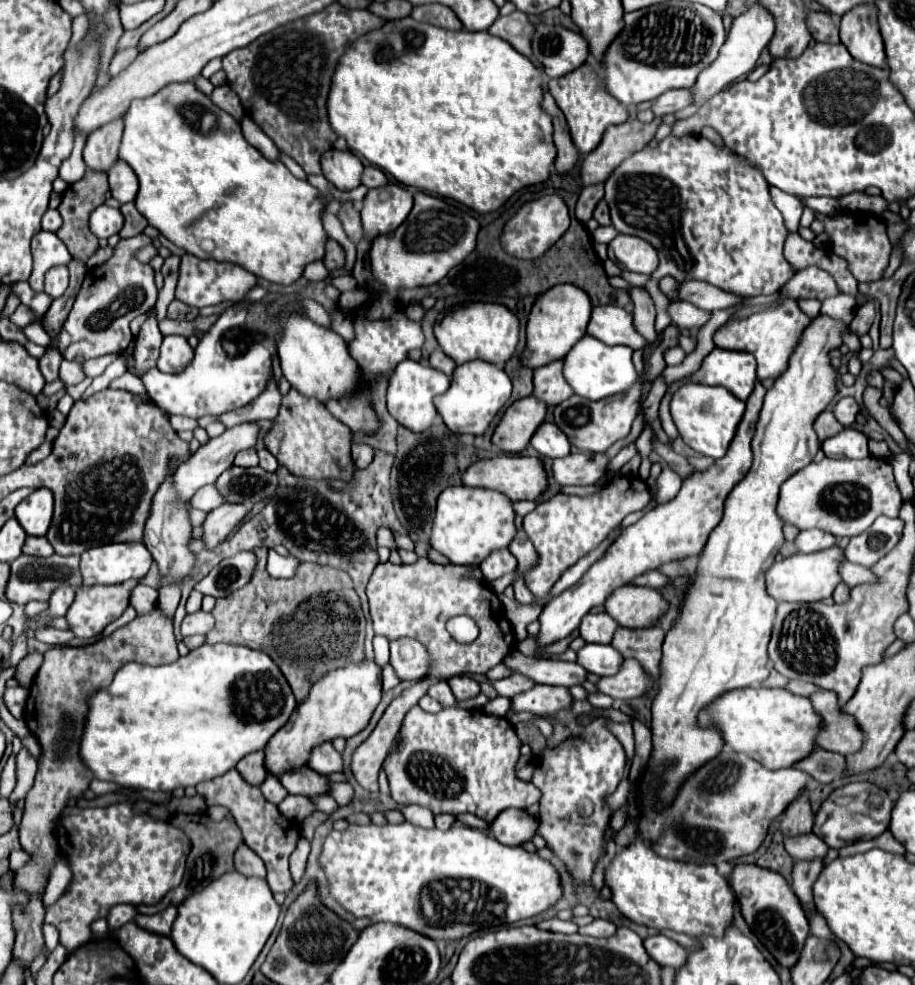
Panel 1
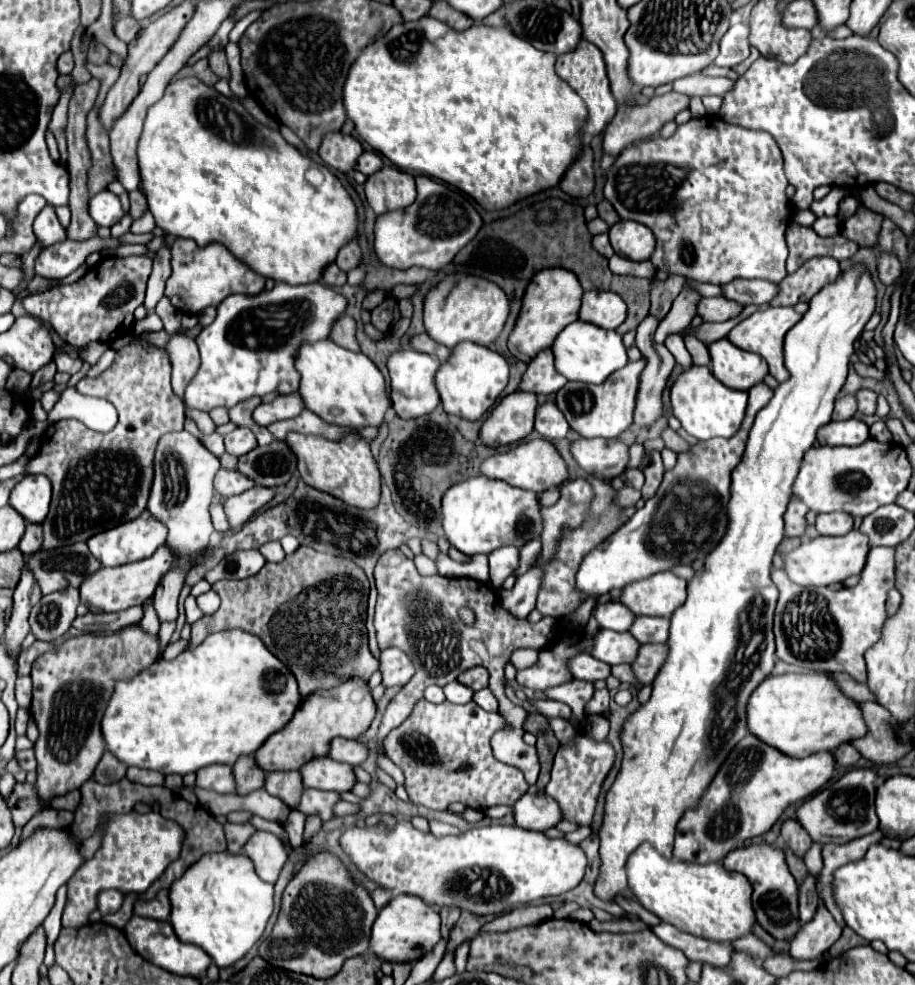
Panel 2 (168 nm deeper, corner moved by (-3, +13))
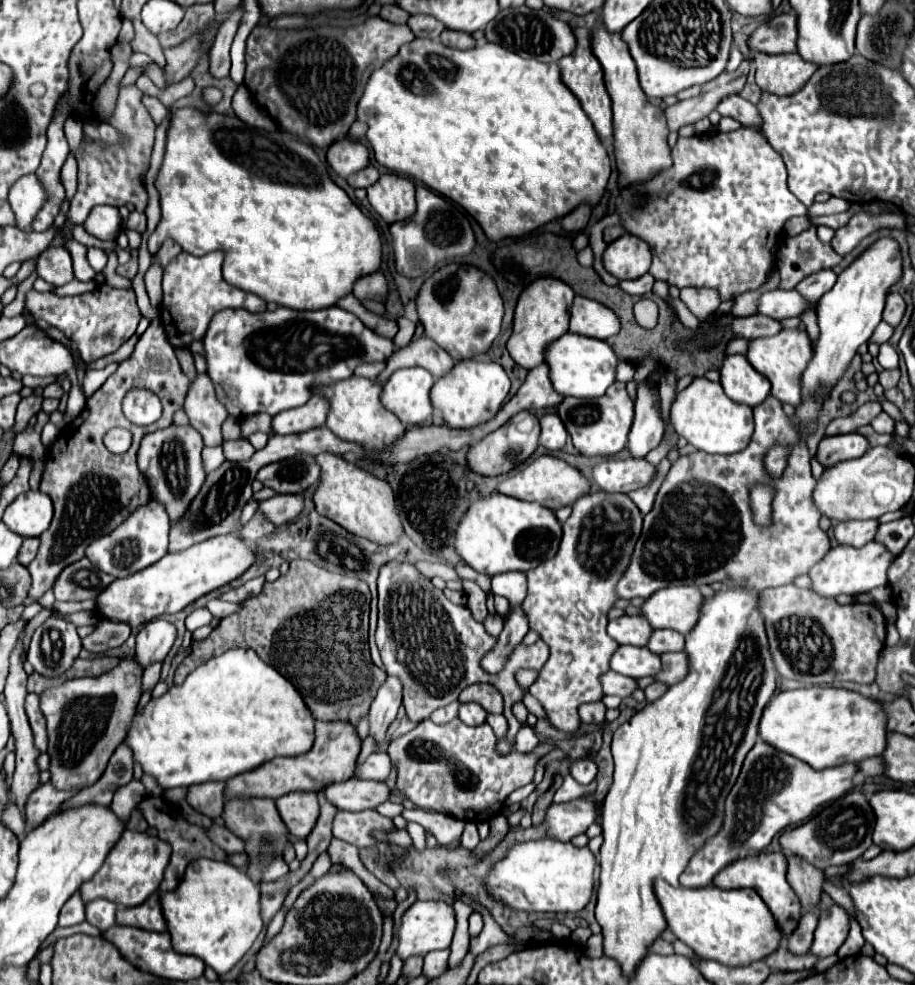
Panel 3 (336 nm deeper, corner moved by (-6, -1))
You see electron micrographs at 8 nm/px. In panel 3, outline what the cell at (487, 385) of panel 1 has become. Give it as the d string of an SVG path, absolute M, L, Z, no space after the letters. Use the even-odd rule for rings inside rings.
M477 355L471 359L459 361L447 375L443 375L443 379L437 379L431 389L433 407L441 409L443 419L449 427L467 429L467 427L487 423L497 415L497 411L503 407L505 397L509 395L511 381L505 369L499 363L481 359Z

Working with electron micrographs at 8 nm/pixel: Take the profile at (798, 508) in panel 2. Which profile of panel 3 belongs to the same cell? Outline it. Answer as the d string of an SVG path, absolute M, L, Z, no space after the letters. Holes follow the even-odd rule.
M769 395L761 405L753 409L755 415L755 433L751 443L733 455L709 455L695 451L691 455L679 457L655 499L653 509L643 519L643 531L631 555L631 563L621 575L615 585L615 591L621 599L643 597L647 599L651 593L671 585L703 585L721 581L727 587L735 587L735 583L743 583L747 587L755 587L755 591L763 591L767 587L779 587L791 583L795 577L805 575L815 561L823 559L823 555L831 549L829 537L825 531L819 529L819 511L811 503L811 491L815 489L815 477L809 465L809 451L805 443L797 443L795 431L789 429L789 417L783 413L781 403ZM773 443L795 443L789 459L789 467L779 481L769 481L763 469L763 453ZM753 483L773 483L777 487L777 495L773 499L773 519L771 527L755 527L751 523L751 509L749 509L749 487Z

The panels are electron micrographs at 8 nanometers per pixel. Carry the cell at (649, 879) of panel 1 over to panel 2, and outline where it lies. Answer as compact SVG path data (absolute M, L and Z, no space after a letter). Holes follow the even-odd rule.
M642 843L628 859L626 865L628 871L628 885L634 893L634 897L642 903L644 909L652 911L658 915L662 921L672 923L676 929L710 939L710 941L720 941L720 943L732 943L734 939L746 935L752 931L756 923L756 915L752 909L752 885L742 873L732 873L722 867L722 863L706 863L706 865L696 865L696 863L684 863L678 859L664 859L652 845Z

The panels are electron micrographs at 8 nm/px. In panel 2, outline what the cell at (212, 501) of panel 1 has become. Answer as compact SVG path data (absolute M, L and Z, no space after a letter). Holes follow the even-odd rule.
M220 469L214 477L214 489L216 493L220 493L222 497L232 497L232 495L238 495L246 489L252 489L256 483L250 479L250 477L244 477L242 473L238 471L224 471Z

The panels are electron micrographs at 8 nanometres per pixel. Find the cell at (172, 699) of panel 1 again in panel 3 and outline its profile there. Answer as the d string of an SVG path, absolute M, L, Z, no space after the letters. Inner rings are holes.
M229 649L199 665L181 685L173 685L165 695L151 699L135 713L123 743L133 751L133 761L141 765L145 775L155 777L163 789L173 789L205 781L227 781L273 757L301 755L311 749L313 739L313 717L297 689L261 661L253 649Z

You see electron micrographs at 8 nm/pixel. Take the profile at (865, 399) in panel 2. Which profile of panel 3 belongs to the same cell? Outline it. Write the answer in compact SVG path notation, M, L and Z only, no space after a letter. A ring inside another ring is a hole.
M881 411L881 415L877 415L873 421L871 421L871 427L877 431L877 433L893 433L893 419Z

